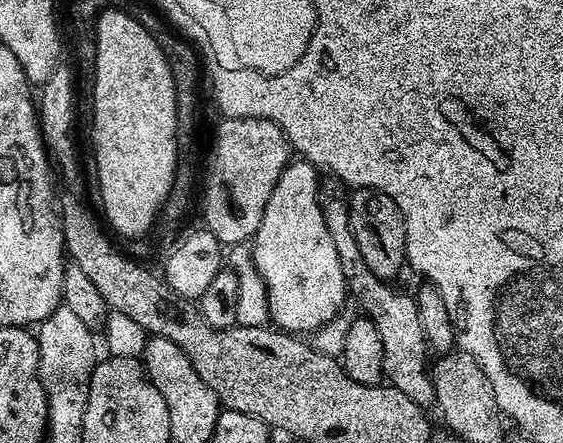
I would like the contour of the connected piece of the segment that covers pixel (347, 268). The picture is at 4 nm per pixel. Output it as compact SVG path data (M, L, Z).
M343 199L332 200L329 204L327 201L323 205L323 210L326 230L330 230L330 239L334 242L334 251L338 253L338 263L342 265L342 278L347 295L351 299L352 296L356 299L356 304L360 307L359 311L367 316L370 322L374 322L374 327L378 329L378 335L382 337L383 379L391 387L402 390L402 394L406 394L406 398L410 398L410 402L414 402L425 410L431 409L436 403L436 395L430 375L430 359L428 360L430 349L422 334L422 322L418 322L418 306L415 299L409 293L407 296L402 289L395 288L397 286L395 283L378 278L378 274L374 274L374 270L370 270L370 266L366 266L366 258L362 258L362 250L358 250L358 241L354 238L354 230L350 230L348 206Z

